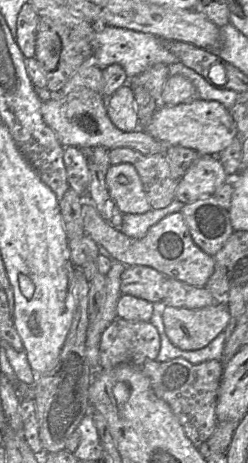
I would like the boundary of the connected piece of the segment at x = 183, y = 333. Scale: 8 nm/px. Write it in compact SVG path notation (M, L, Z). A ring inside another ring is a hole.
M225 302L201 309L164 305L162 318L172 344L181 350L194 351L206 347L224 332L231 315Z

